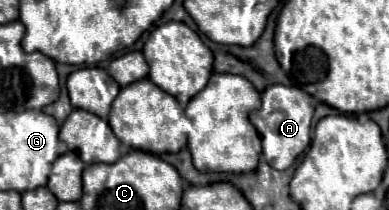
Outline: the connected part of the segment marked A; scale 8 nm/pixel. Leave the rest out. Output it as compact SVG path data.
M275 84L262 93L260 109L250 113L250 123L262 137L262 155L274 169L288 169L300 153L304 153L310 145L310 125L314 115L314 99L298 89Z

